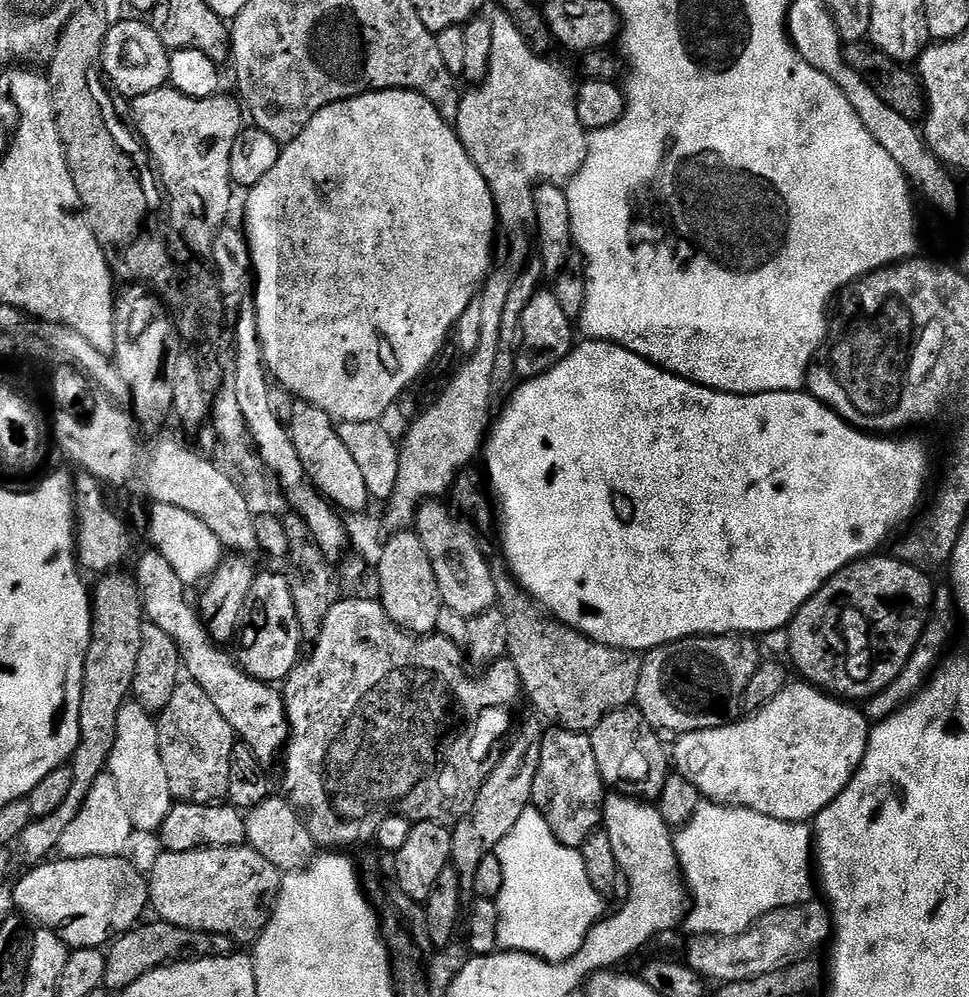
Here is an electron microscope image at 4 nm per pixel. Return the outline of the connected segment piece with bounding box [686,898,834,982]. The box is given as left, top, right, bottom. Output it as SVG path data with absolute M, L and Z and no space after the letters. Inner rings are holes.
M813 898L807 904L795 904L766 914L741 936L701 936L693 939L686 963L709 981L745 980L815 953L820 950L816 948L829 943L833 932L832 914L827 903Z

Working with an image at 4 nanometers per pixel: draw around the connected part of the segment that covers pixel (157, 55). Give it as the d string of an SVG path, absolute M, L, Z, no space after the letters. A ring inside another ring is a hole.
M125 18L119 20L116 24L109 27L106 34L106 42L102 50L100 66L107 83L111 85L117 93L120 92L127 98L135 98L142 94L150 94L150 90L158 90L169 83L168 75L170 74L170 49L154 34L151 23L144 18Z

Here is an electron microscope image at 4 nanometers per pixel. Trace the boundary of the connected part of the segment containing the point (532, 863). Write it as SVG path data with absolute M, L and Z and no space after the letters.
M529 806L514 830L496 847L502 862L502 890L496 897L500 915L498 945L506 952L525 952L543 960L571 960L586 934L605 915L605 897L586 878L582 854L562 846L546 826L546 818Z

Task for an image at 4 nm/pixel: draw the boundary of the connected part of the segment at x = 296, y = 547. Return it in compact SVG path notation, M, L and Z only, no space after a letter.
M291 510L285 511L285 513L281 515L287 538L287 558L284 561L284 573L287 578L287 585L290 586L290 596L294 601L300 633L307 641L312 642L321 632L322 622L325 621L326 614L329 613L330 605L334 603L332 576L330 574L331 565L322 552L318 550L317 544L313 542L305 519Z

